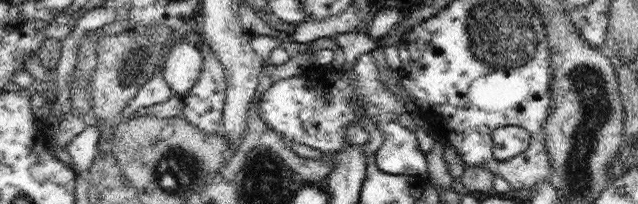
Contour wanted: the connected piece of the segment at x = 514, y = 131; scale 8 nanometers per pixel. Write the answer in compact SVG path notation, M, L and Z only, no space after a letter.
M504 126L494 130L494 157L496 160L510 160L525 152L531 144L530 133L520 126Z

